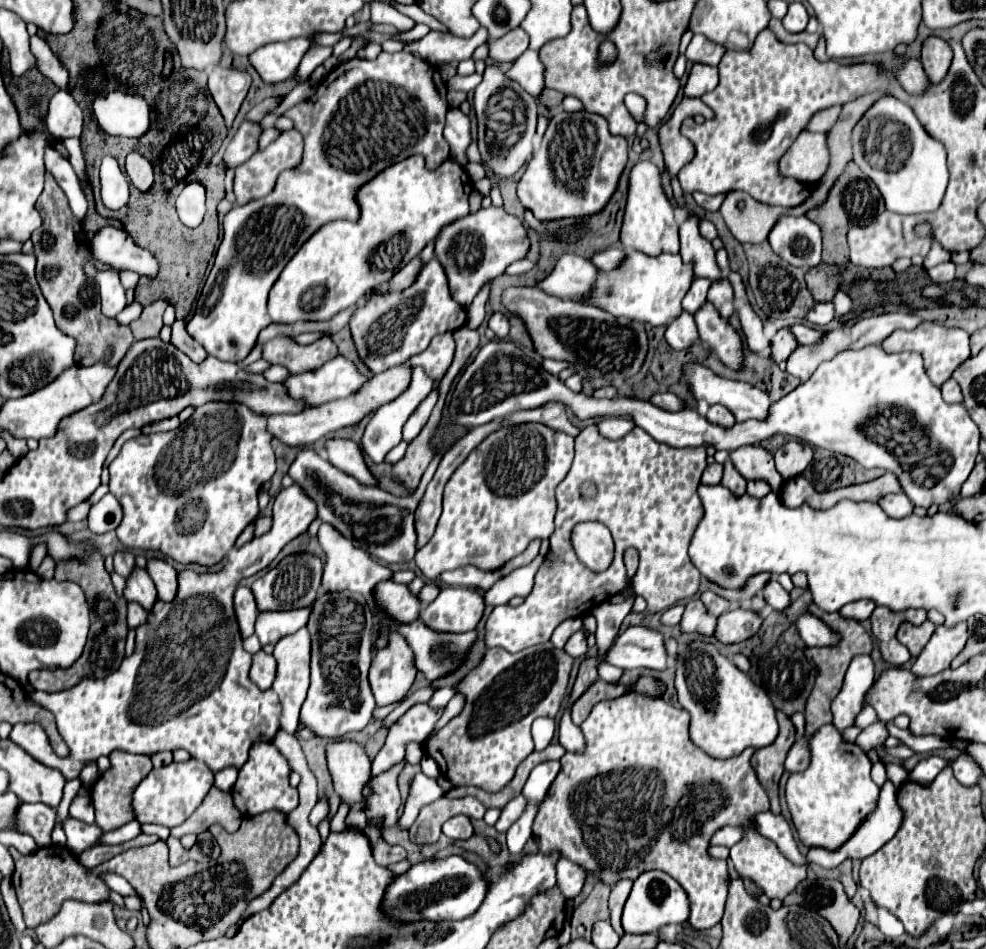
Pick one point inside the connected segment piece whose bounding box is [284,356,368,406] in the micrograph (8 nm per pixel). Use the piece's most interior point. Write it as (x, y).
(338, 378)

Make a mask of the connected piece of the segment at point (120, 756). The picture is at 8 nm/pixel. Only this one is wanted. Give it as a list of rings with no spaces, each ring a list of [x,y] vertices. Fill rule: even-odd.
[[[112,752],[110,762],[112,762],[112,768],[104,776],[100,776],[96,780],[96,784],[92,786],[96,824],[104,832],[116,830],[122,824],[136,820],[136,814],[132,812],[132,792],[136,790],[136,784],[140,784],[140,780],[144,780],[144,776],[148,776],[148,772],[152,772],[152,760],[148,756],[134,756],[128,752]]]

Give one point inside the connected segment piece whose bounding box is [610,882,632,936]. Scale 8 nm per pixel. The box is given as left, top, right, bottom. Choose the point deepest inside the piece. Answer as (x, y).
(620, 892)

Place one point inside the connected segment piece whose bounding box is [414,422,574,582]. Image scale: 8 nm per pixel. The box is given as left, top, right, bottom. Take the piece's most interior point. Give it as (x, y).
(502, 497)

